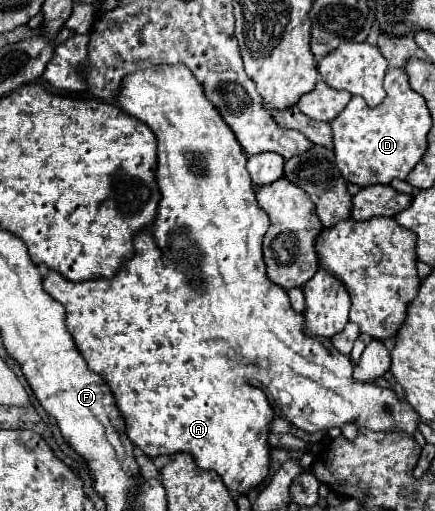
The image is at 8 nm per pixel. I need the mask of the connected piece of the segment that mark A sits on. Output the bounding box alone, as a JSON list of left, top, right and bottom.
[42,64,418,494]

